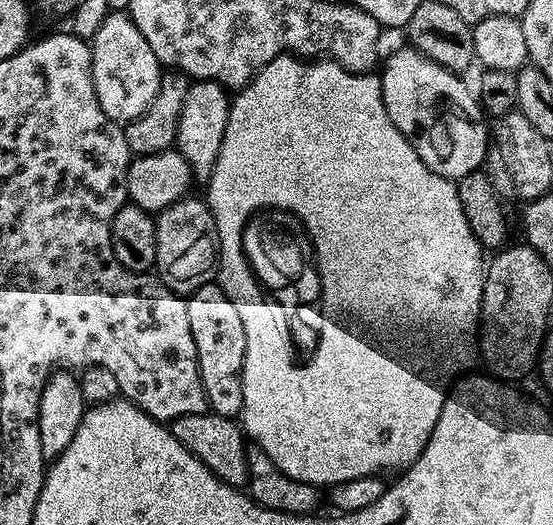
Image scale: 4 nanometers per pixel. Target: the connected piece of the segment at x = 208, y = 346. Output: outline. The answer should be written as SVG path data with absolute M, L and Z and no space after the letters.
M217 283L193 290L186 298L186 302L189 311L189 331L193 331L193 347L197 347L197 367L207 396L207 408L222 417L238 418L243 412L243 364L247 352L245 327L237 315L237 307L233 307L229 295L225 295L225 291Z

